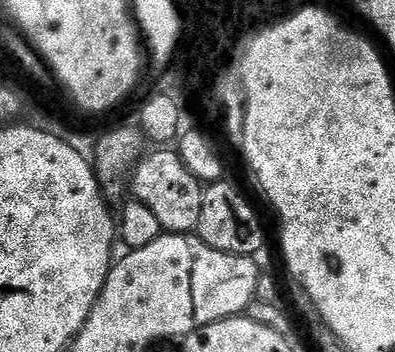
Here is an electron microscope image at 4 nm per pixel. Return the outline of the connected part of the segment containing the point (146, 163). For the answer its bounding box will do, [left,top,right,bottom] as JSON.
[130,151,204,234]

